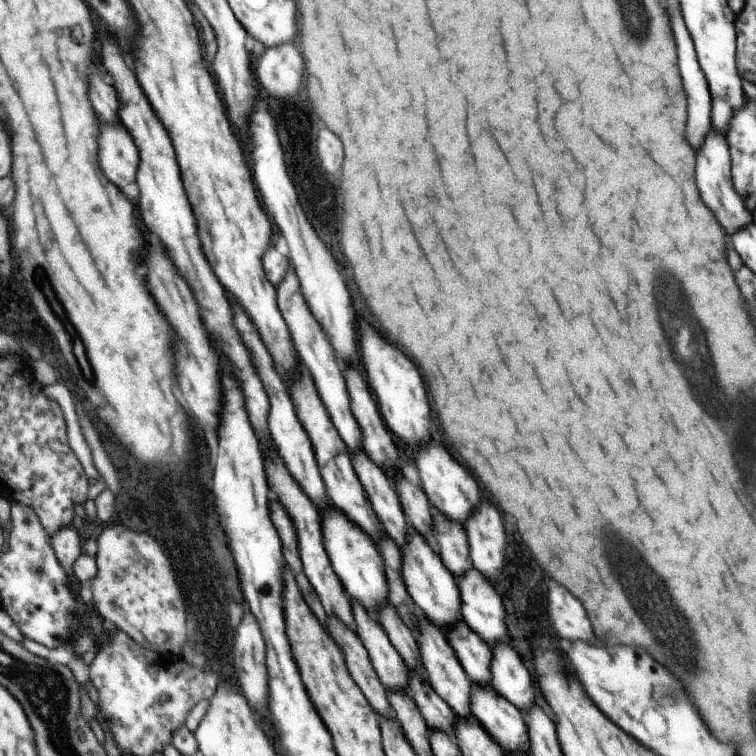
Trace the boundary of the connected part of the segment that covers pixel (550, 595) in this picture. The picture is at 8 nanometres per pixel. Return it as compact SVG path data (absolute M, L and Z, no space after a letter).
M549 582L547 586L547 614L557 636L593 644L595 636L591 634L591 626L583 612L583 606L557 582Z

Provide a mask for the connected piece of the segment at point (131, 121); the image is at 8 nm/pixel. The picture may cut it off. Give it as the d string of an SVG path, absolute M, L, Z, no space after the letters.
M107 40L103 44L103 64L107 66L107 70L115 78L115 88L119 92L119 102L121 102L119 116L121 116L123 124L129 128L129 132L133 132L133 140L137 140L137 144L141 144L141 172L137 172L137 180L135 180L135 184L139 186L141 222L145 224L145 228L149 232L153 232L153 236L157 236L157 240L161 242L161 246L165 248L165 252L169 254L173 264L177 264L177 268L181 268L181 276L185 276L185 280L189 280L189 284L193 284L193 292L197 292L197 304L201 304L201 312L205 312L205 330L209 330L209 334L217 342L219 350L223 354L227 352L227 360L231 362L231 372L237 376L237 380L241 382L241 390L245 392L245 408L249 408L249 420L253 420L253 428L257 428L261 442L269 442L269 434L267 434L267 426L265 426L268 396L265 396L261 382L253 370L253 364L249 362L250 354L247 354L245 346L239 342L239 336L231 324L231 310L229 310L227 298L225 298L219 282L215 280L209 264L205 262L205 258L201 254L197 234L195 234L195 220L191 216L187 198L185 198L183 188L181 188L179 170L175 164L171 140L169 140L165 128L161 126L161 122L157 120L157 116L153 114L143 92L139 90L137 80L133 76L133 70L127 66L123 50L115 40Z

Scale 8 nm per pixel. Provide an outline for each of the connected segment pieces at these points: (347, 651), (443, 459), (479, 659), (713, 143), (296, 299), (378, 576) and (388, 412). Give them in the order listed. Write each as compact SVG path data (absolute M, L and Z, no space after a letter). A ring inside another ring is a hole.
M326 615L326 628L340 647L340 651L344 653L344 663L348 667L348 672L364 693L372 709L377 716L391 719L393 713L386 697L387 690L377 678L359 637L333 615Z
M429 440L429 444L423 444L419 448L414 464L417 468L420 488L425 493L429 504L442 512L448 519L457 521L459 524L467 520L471 515L469 512L479 502L479 488L477 488L475 480L469 476L469 472L461 464L457 464L447 454L447 450L435 440Z
M461 618L448 628L445 636L470 682L489 685L492 654L486 642L483 642Z
M710 128L703 141L703 146L699 148L695 160L697 160L697 188L701 188L701 200L717 212L717 220L721 220L725 233L730 237L737 231L752 224L752 211L750 211L743 199L736 194L732 185L730 173L730 158L728 155L728 146L726 140L721 135Z
M291 264L288 266L288 270L285 271L284 278L276 285L278 288L276 301L284 320L287 322L292 344L295 346L296 356L300 358L301 364L305 366L308 373L312 376L313 384L316 385L316 391L319 393L320 399L323 401L324 407L332 419L335 430L338 432L341 440L348 445L349 453L354 453L361 446L360 430L355 420L353 420L351 410L349 410L349 398L347 398L345 382L343 382L341 371L335 364L332 344L329 342L324 329L316 321L316 317L308 309L308 305L300 291L300 281L297 280Z
M330 502L325 512L321 511L319 514L324 549L334 573L339 577L347 596L355 599L366 613L374 616L378 606L388 600L384 563L376 545L364 529L359 528Z
M359 322L361 332L361 362L363 377L375 398L385 426L405 440L409 446L421 444L429 438L429 404L425 396L423 382L417 374L417 368L407 360L395 346L385 342L367 322Z

